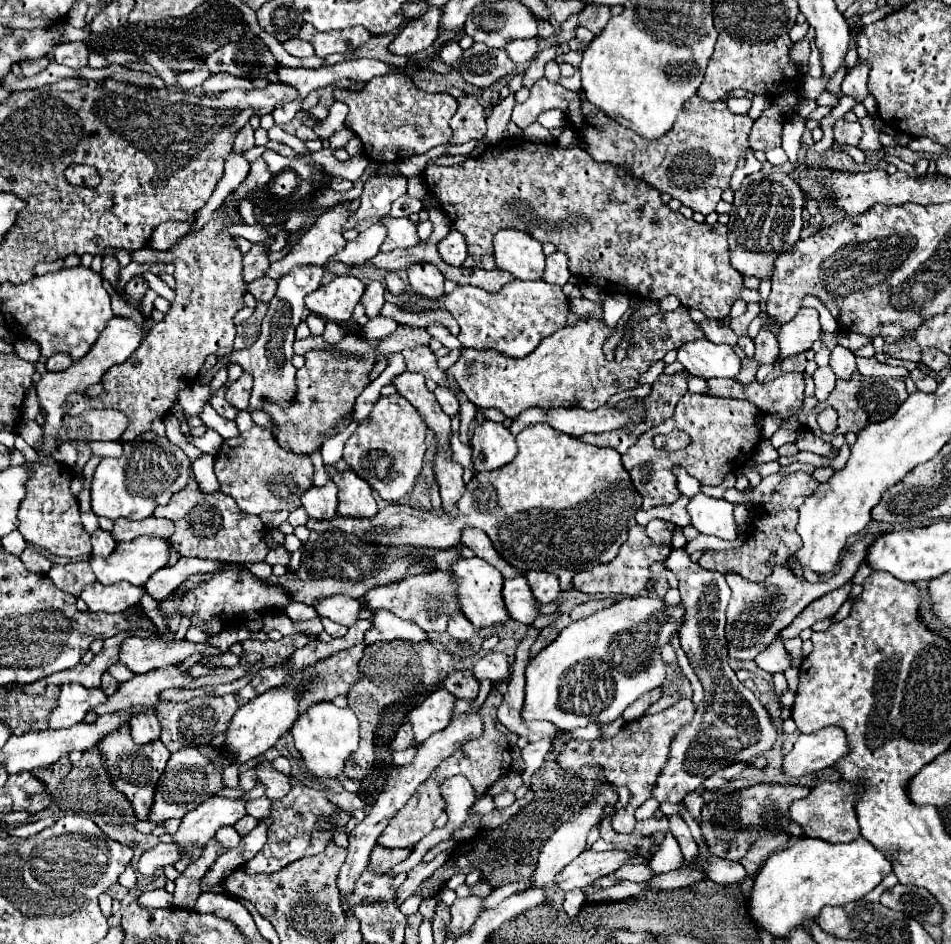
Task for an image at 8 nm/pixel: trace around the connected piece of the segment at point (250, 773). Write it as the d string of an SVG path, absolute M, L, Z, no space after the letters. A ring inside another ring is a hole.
M252 767L239 776L239 789L249 791L254 788L256 781L256 768Z

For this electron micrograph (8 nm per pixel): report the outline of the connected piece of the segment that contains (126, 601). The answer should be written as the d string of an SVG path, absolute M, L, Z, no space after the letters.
M126 581L116 585L102 585L92 583L82 591L82 599L90 611L104 611L104 613L122 613L132 605L138 605L140 599L146 595L146 587L142 585L128 585Z

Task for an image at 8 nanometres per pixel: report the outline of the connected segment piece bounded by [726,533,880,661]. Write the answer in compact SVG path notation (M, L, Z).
M868 533L862 539L858 539L854 545L848 547L846 555L840 561L838 571L826 579L826 581L818 581L818 583L808 583L806 579L798 577L792 569L788 569L786 565L780 565L772 571L770 577L766 577L764 581L748 581L738 573L726 573L726 581L732 589L732 597L728 603L728 623L726 623L726 639L728 639L728 655L742 659L742 661L752 661L760 651L764 651L776 637L778 633L788 627L796 615L800 615L812 601L816 601L818 597L822 597L824 593L848 583L854 573L858 571L860 563L864 563L864 557L868 553L868 547L872 547L872 541L876 541L876 535L880 533Z

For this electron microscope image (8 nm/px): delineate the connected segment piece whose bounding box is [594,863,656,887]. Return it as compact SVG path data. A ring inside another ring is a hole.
M640 863L640 865L622 865L618 871L606 875L606 877L600 877L594 885L600 885L600 887L610 887L622 879L628 879L628 881L652 881L656 875L652 873L652 869L646 865L646 863Z

